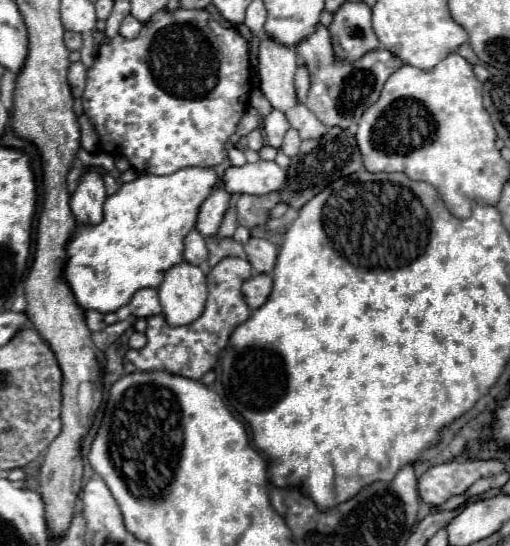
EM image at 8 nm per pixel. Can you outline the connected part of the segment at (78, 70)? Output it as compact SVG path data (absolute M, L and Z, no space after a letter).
M73 62L69 66L69 86L71 86L75 98L81 98L81 94L85 90L85 78L87 78L87 68L81 62Z

